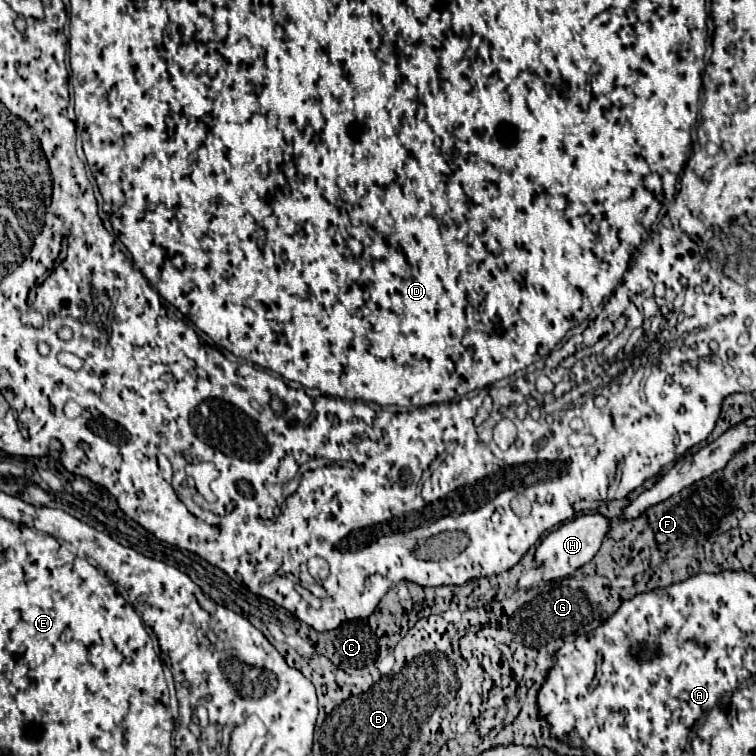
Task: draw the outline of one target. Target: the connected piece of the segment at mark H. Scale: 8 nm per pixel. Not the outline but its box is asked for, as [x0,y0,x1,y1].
[536,514,608,580]

